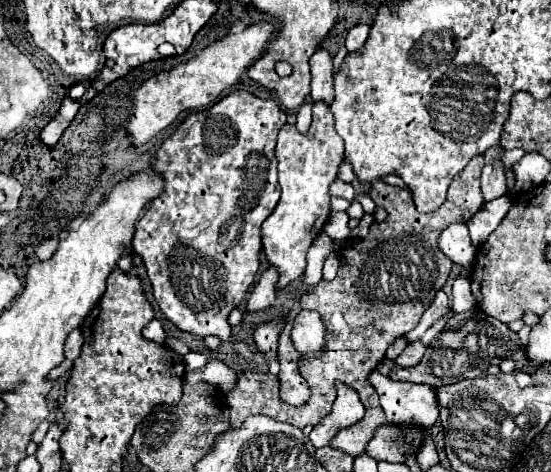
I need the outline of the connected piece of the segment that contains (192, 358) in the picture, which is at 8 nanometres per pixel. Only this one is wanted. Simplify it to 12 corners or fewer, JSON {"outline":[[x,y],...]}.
{"outline":[[189,352],[183,356],[187,372],[203,368],[207,356],[199,352]]}

